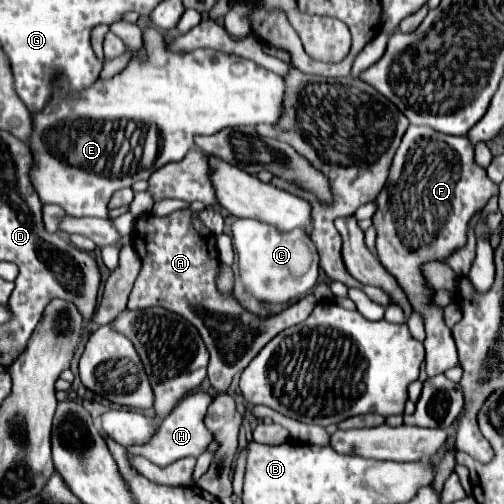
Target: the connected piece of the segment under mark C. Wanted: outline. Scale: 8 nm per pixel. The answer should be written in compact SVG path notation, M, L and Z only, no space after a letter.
M236 219L232 223L232 243L238 253L238 271L246 293L260 303L284 305L306 297L318 281L318 251L310 237L300 229L280 233L272 225L254 219Z

